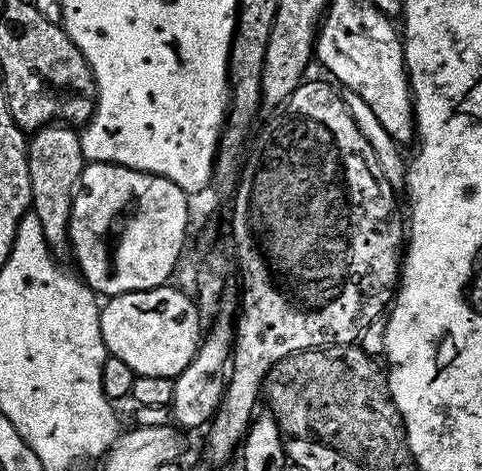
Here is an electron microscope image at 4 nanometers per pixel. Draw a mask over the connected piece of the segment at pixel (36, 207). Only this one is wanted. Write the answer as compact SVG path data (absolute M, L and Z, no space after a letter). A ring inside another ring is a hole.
M62 122L45 124L29 137L26 145L28 158L28 178L30 179L30 207L40 218L44 229L44 242L48 242L55 257L71 251L70 215L74 201L74 188L87 160L82 153L82 137L73 127Z

